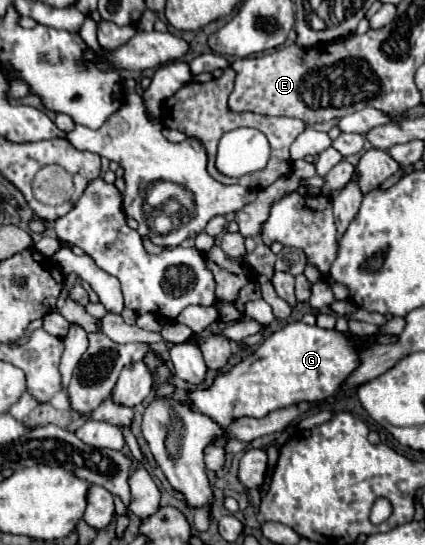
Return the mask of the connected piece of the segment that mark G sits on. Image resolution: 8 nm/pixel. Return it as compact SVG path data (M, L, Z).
M302 321L288 323L266 337L248 357L236 363L230 371L218 373L210 387L188 391L190 405L212 417L218 425L228 427L240 417L266 417L270 411L300 403L300 401L326 401L340 395L340 385L358 367L358 343L364 337L352 341L336 329L310 327Z

